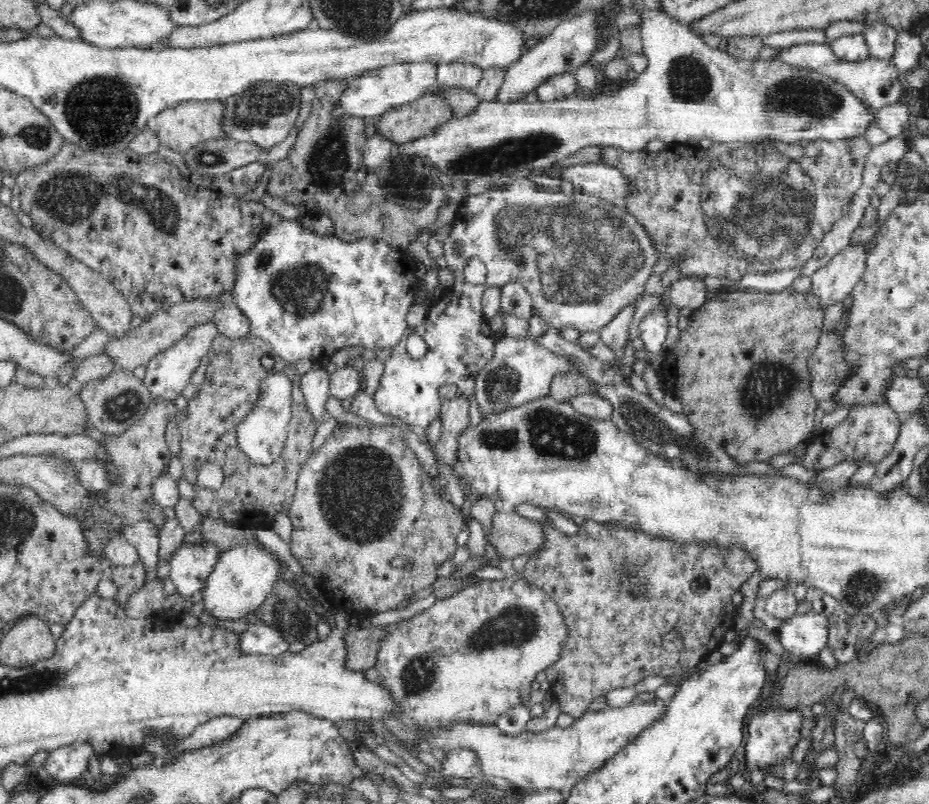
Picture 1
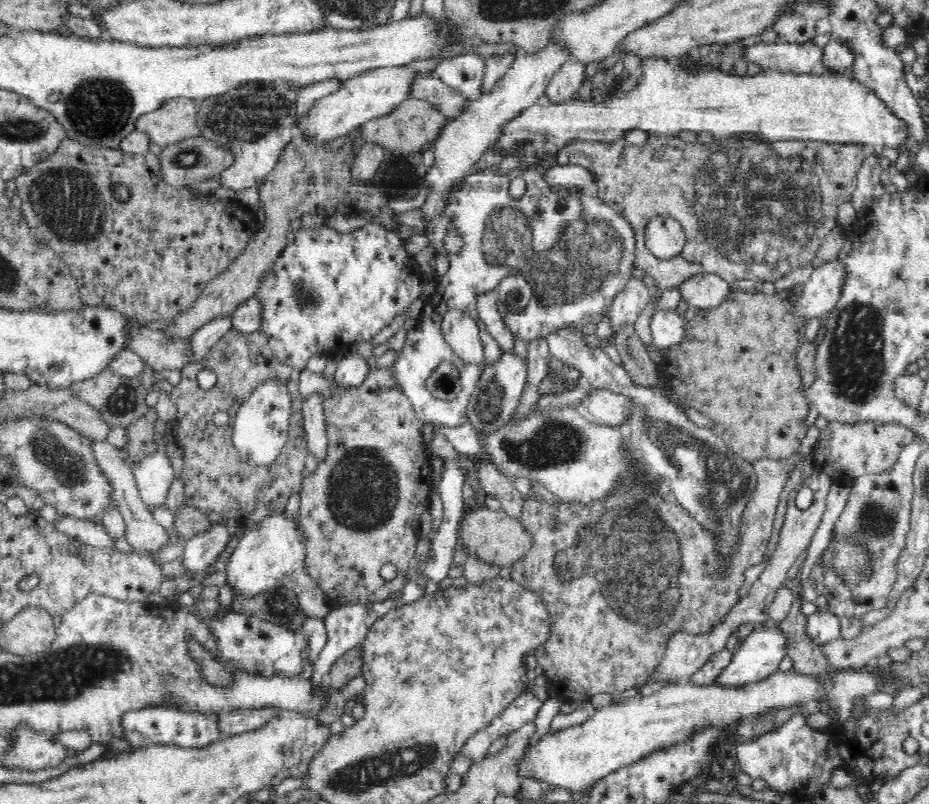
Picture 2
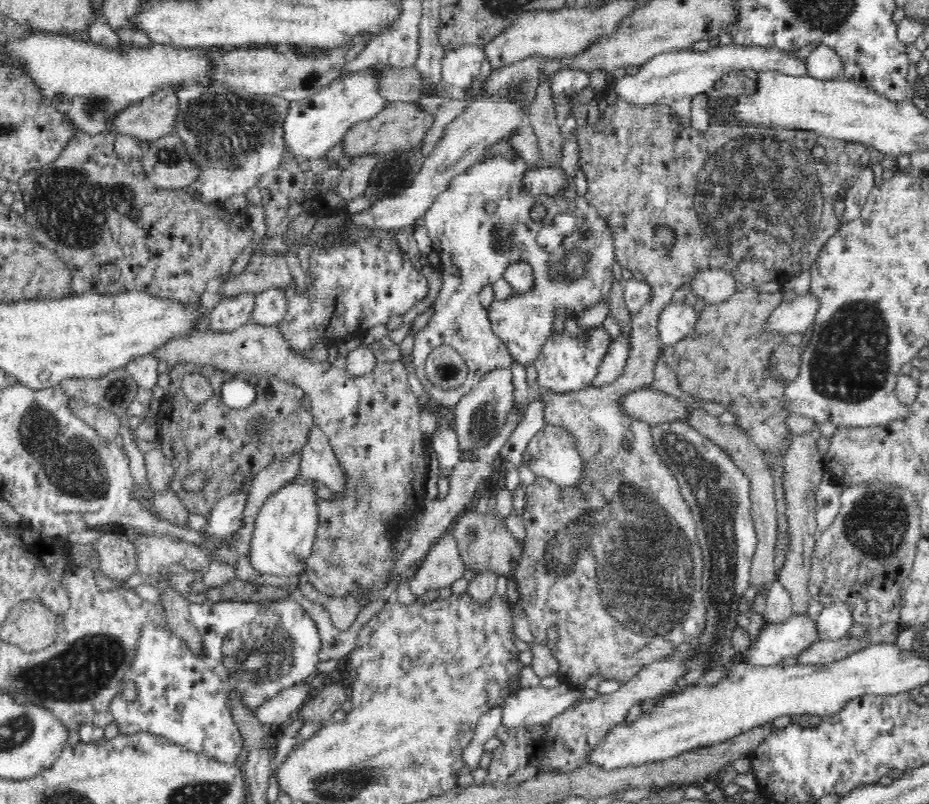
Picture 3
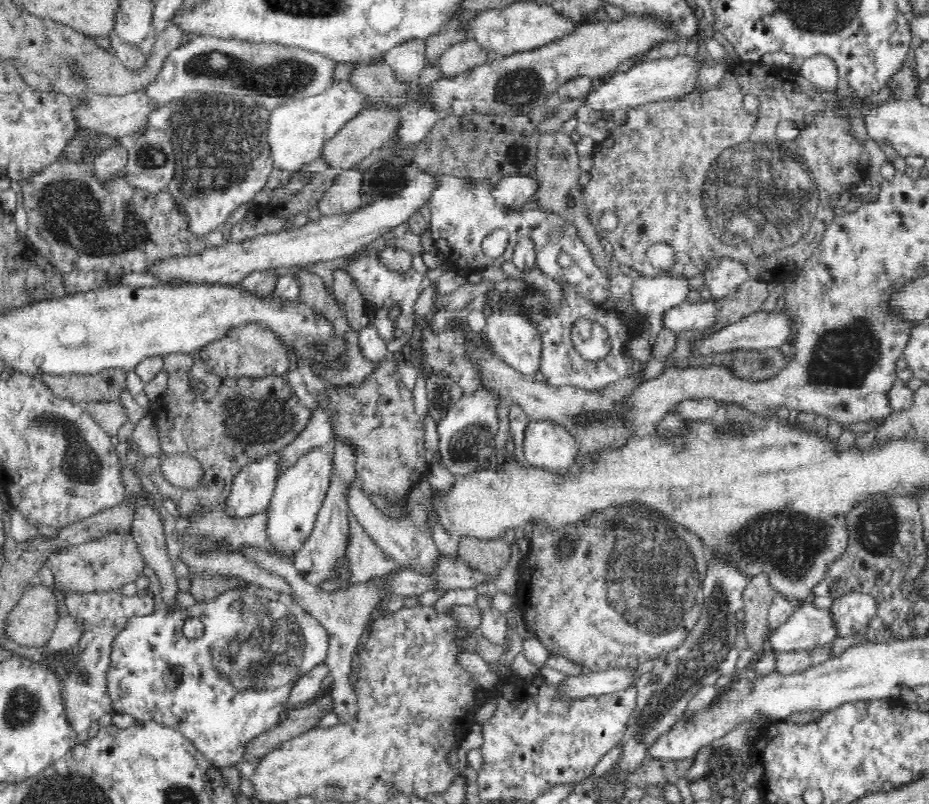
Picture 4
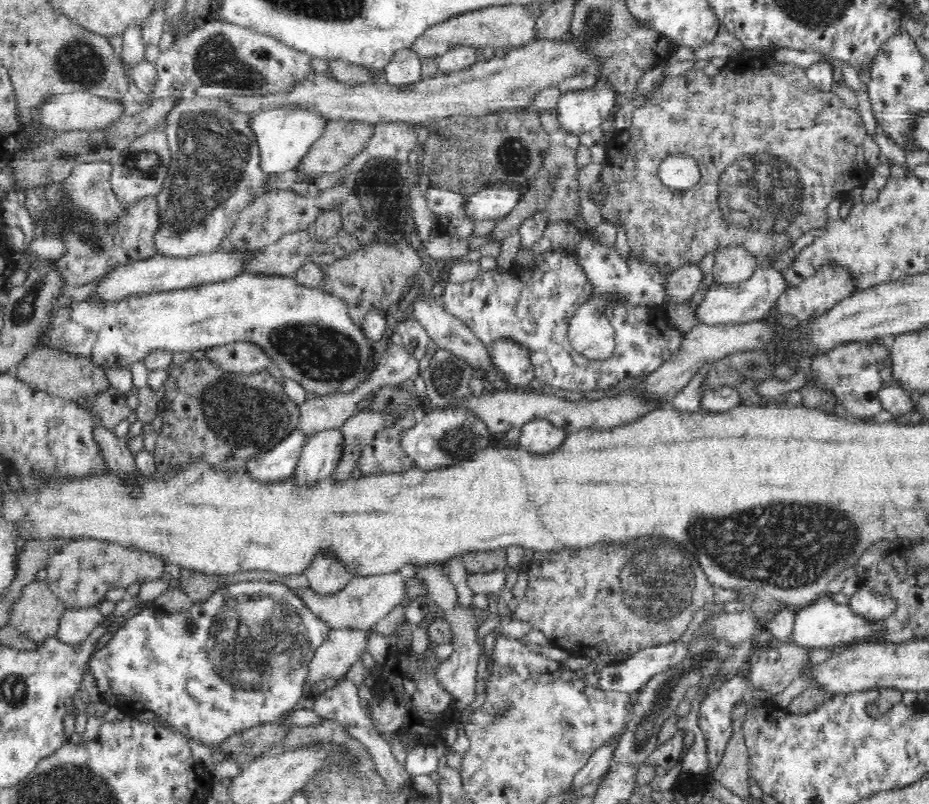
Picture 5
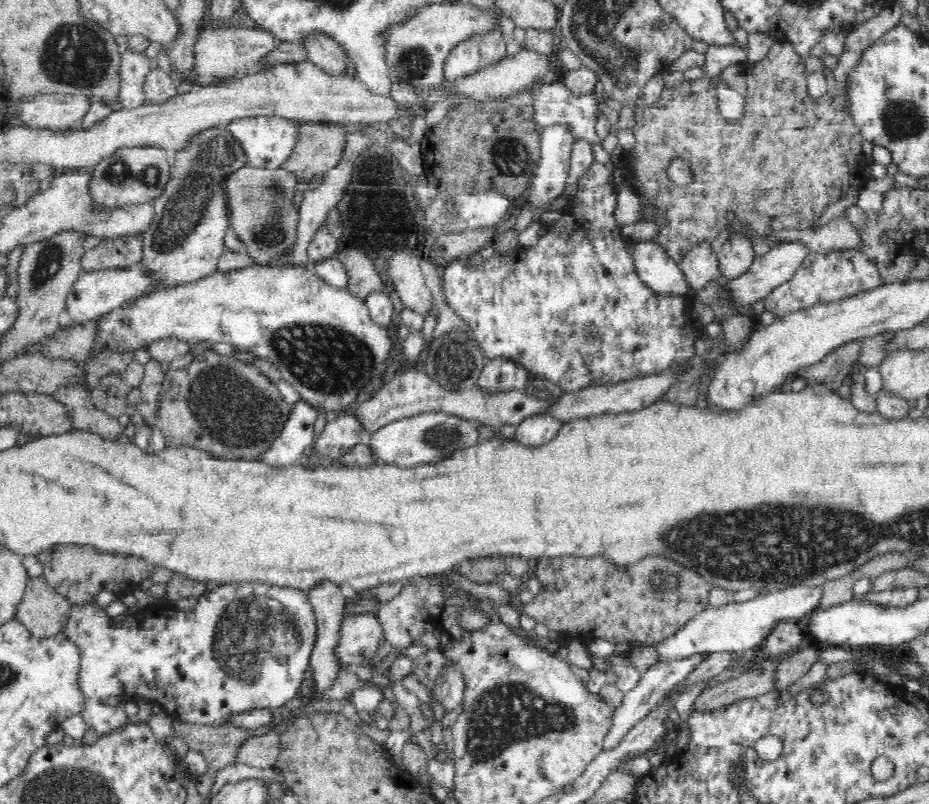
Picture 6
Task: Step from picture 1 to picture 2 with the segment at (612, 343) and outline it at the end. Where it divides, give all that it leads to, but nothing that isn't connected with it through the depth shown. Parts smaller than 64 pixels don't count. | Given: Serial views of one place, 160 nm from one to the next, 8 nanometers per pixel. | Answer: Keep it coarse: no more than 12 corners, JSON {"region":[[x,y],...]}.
{"region":[[628,279],[610,304],[613,332],[635,323],[651,291],[642,281]]}

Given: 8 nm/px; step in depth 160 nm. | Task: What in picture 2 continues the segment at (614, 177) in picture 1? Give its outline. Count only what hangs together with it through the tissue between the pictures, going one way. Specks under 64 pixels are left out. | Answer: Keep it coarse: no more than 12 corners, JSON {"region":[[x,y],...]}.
{"region":[[559,165],[541,170],[550,192],[562,185],[580,197],[596,196],[592,173],[575,165]]}

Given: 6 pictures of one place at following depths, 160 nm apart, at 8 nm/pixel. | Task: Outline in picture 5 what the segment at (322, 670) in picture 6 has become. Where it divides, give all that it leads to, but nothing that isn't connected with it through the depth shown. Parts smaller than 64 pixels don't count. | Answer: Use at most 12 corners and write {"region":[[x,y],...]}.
{"region":[[320,554],[305,575],[320,596],[344,590],[352,578]]}

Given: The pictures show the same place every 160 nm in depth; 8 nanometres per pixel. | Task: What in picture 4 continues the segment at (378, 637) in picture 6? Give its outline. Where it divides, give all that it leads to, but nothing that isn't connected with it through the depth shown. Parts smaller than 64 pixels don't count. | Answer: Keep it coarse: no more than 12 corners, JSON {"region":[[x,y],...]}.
{"region":[[325,661],[303,674],[292,688],[288,708],[313,701],[330,674]]}

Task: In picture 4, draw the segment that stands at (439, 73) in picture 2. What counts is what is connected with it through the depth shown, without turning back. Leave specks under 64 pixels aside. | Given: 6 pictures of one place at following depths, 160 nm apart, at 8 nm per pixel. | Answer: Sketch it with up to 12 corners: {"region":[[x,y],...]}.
{"region":[[473,40],[449,46],[439,58],[443,76],[486,63],[488,50]]}

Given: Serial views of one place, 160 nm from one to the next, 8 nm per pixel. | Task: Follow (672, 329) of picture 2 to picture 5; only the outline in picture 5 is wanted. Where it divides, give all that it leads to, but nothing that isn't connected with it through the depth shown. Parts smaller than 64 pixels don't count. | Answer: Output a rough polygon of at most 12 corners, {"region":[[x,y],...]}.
{"region":[[757,266],[744,282],[714,282],[696,307],[699,323],[761,321],[786,278]]}

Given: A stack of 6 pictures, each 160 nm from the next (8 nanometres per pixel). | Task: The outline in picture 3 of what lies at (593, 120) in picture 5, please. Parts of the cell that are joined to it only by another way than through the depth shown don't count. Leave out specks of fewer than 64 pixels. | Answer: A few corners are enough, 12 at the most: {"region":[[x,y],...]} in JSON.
{"region":[[738,45],[662,53],[616,77],[619,102],[690,102],[730,71],[806,75],[796,53]]}

